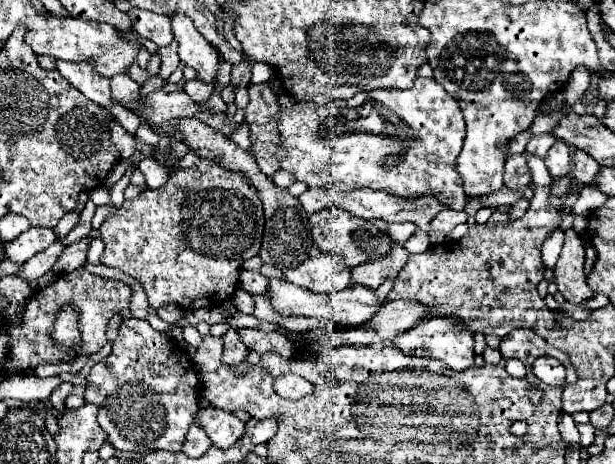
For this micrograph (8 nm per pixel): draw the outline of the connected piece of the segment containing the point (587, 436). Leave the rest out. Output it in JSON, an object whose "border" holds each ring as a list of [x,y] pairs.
{"border":[[[577,424],[577,430],[579,430],[579,436],[581,436],[581,446],[587,448],[593,444],[593,434],[595,434],[595,428],[591,424]]]}

